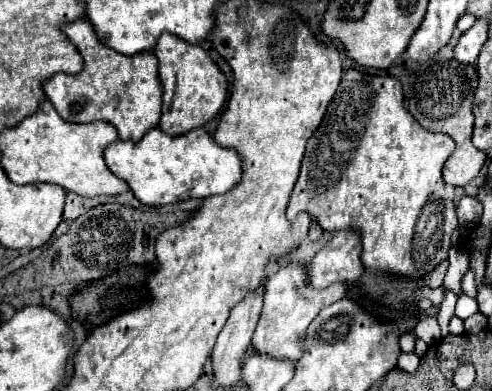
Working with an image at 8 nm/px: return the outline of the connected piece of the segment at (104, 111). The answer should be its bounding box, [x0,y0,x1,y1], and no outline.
[42,19,162,141]

